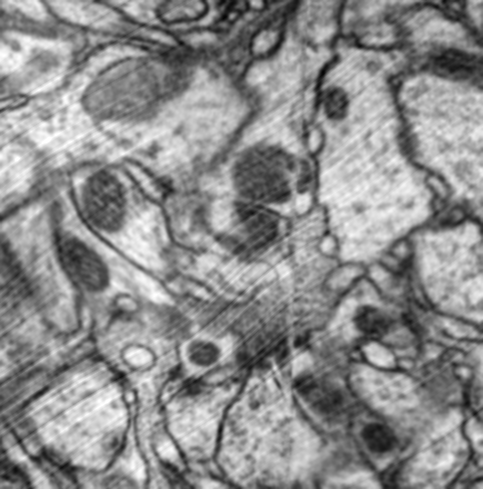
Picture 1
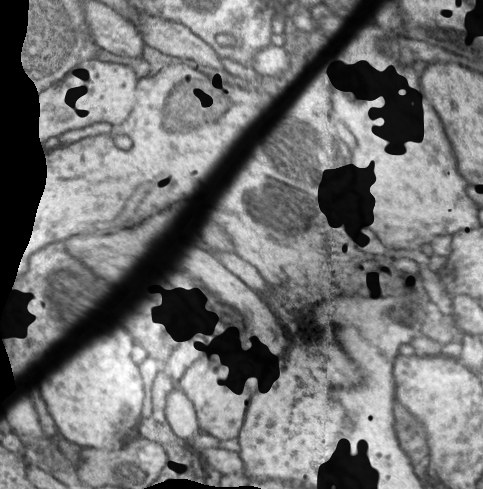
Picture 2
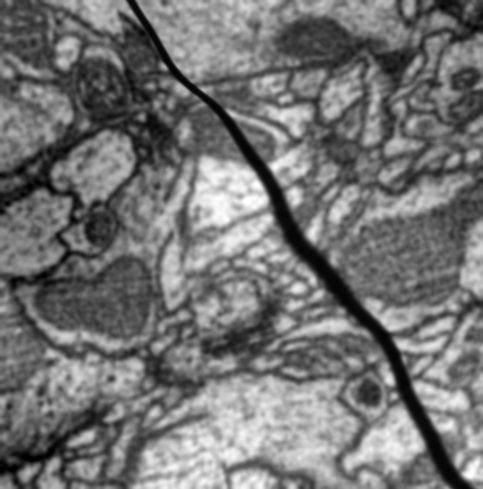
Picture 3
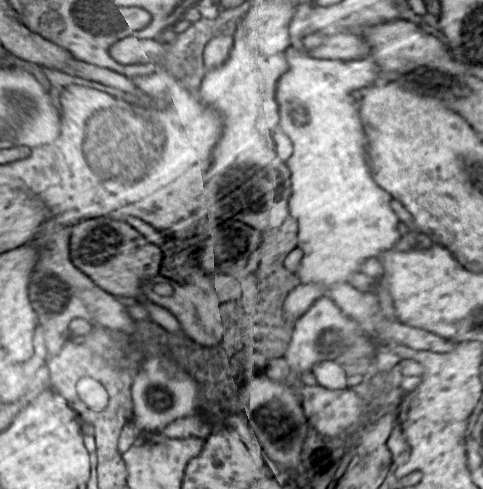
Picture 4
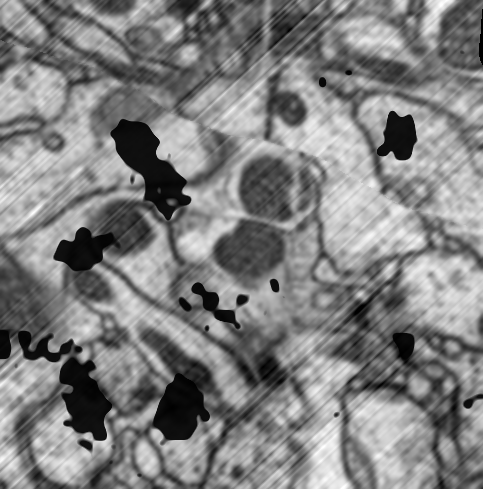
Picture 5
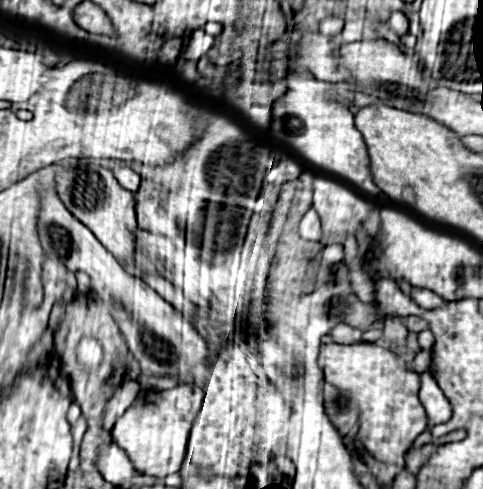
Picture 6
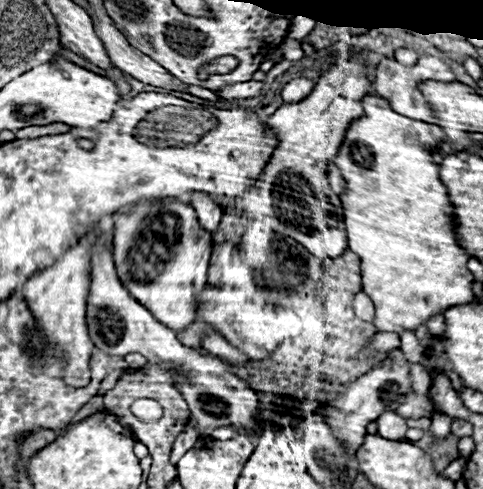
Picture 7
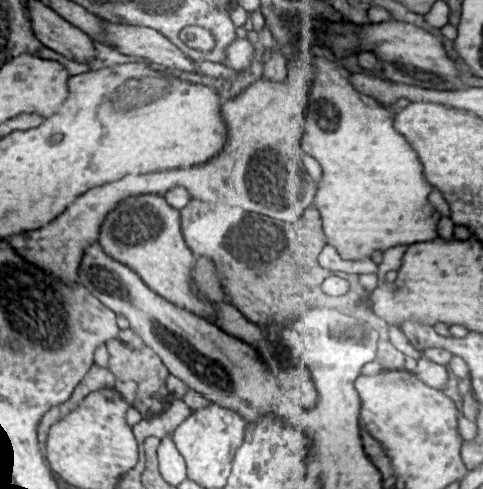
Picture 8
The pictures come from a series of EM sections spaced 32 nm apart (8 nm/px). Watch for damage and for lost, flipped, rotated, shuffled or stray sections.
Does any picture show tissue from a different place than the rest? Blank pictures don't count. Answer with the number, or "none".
3

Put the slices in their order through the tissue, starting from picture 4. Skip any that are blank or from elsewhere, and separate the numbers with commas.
4, 1, 7, 6, 2, 5, 8

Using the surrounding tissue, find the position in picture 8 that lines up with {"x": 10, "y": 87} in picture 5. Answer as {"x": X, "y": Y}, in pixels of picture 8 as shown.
{"x": 9, "y": 83}

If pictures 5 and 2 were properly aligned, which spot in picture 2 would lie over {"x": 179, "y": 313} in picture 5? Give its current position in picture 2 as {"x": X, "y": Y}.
{"x": 211, "y": 254}

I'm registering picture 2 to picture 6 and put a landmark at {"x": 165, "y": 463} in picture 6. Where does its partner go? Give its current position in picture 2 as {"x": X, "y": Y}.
{"x": 227, "y": 426}

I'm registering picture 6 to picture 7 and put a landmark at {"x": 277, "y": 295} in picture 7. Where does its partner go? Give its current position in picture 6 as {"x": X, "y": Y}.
{"x": 209, "y": 251}

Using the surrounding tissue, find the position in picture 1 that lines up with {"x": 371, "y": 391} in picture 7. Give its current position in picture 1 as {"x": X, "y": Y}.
{"x": 347, "y": 318}

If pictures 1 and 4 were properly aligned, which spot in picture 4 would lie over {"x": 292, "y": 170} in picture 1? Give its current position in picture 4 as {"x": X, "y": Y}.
{"x": 268, "y": 179}

